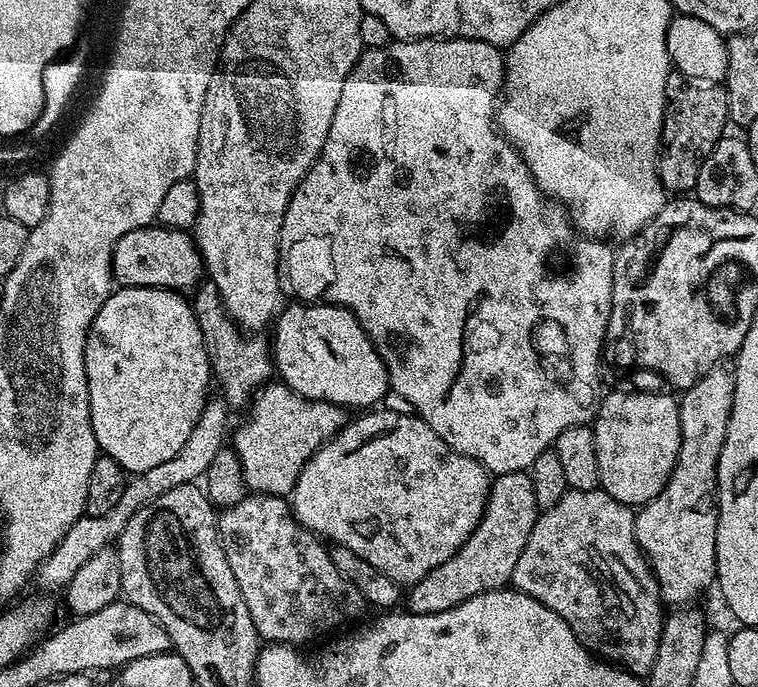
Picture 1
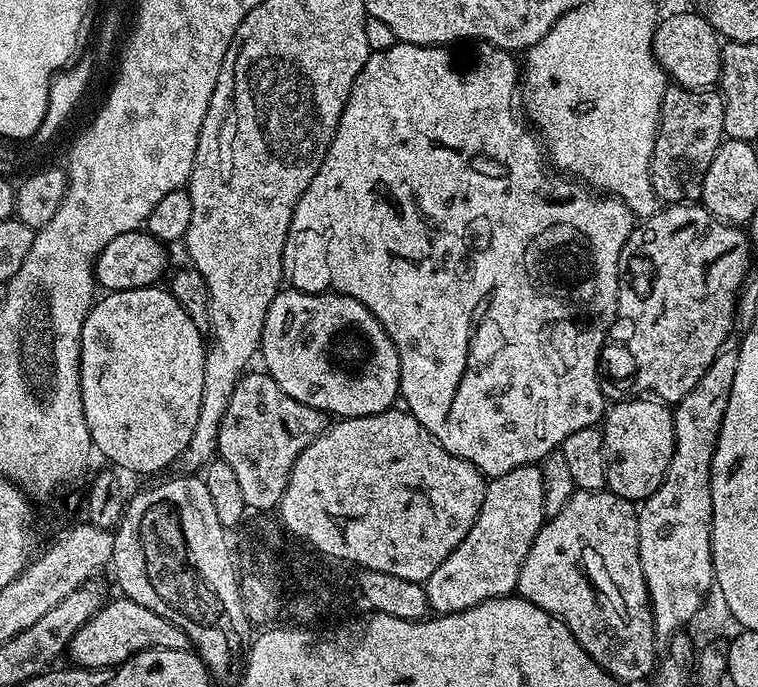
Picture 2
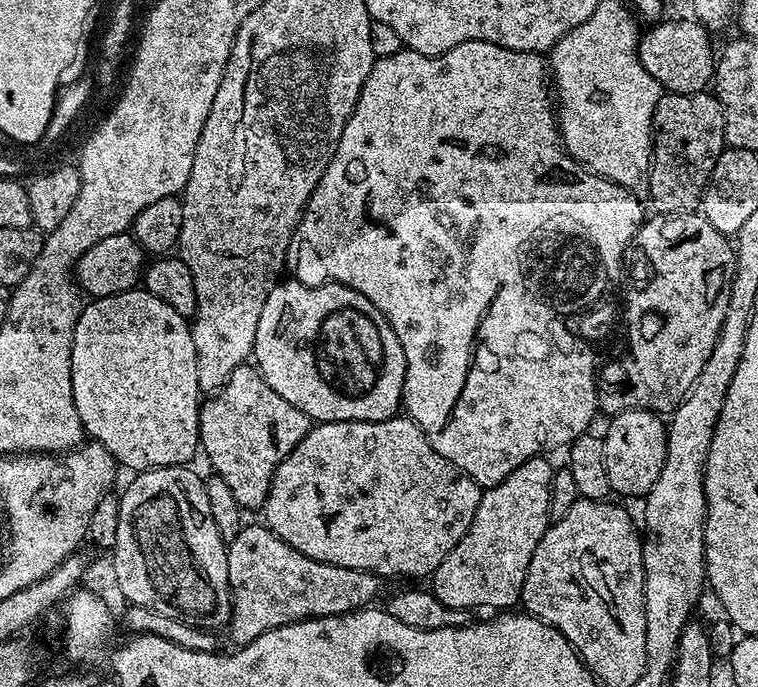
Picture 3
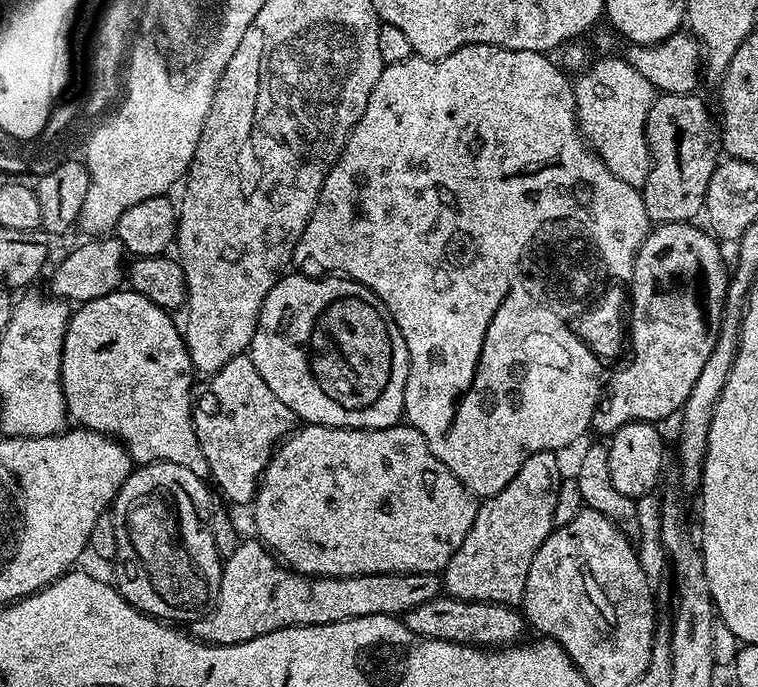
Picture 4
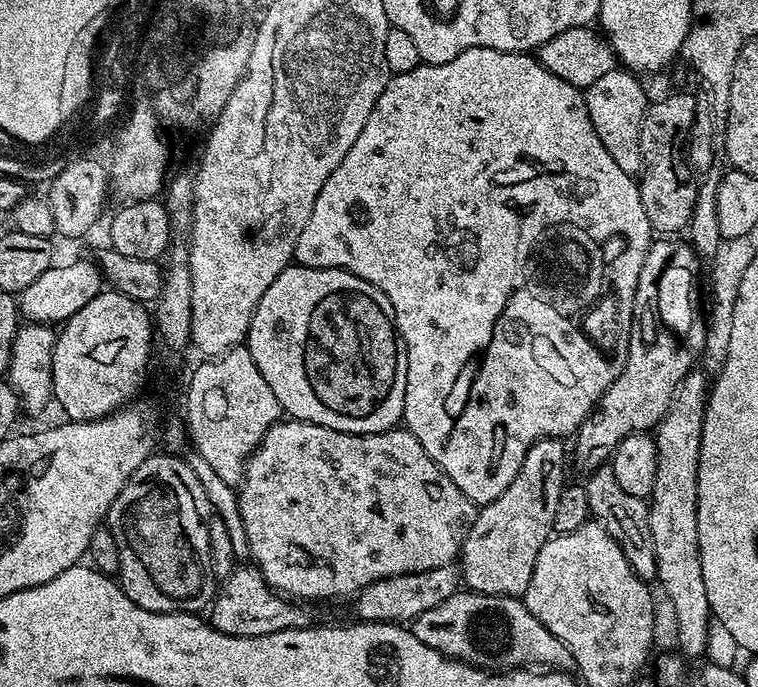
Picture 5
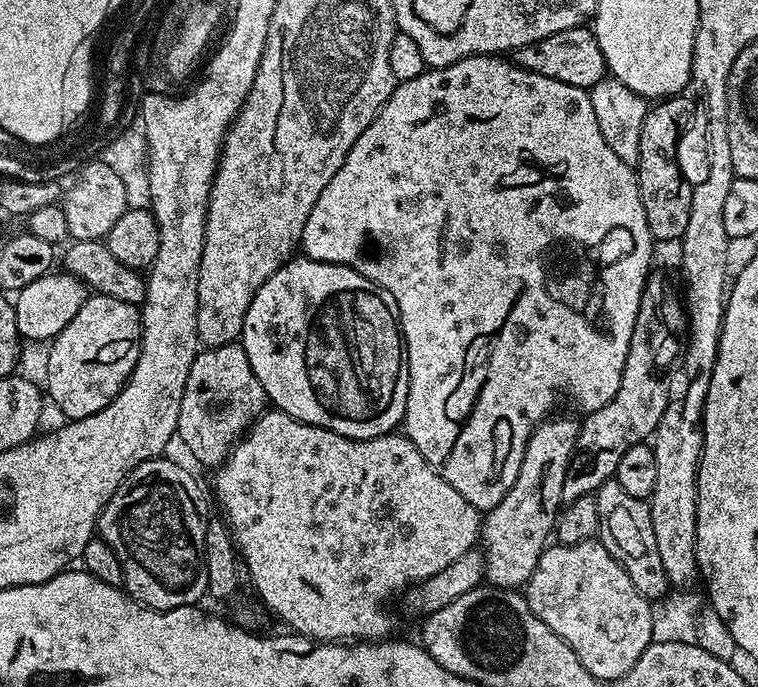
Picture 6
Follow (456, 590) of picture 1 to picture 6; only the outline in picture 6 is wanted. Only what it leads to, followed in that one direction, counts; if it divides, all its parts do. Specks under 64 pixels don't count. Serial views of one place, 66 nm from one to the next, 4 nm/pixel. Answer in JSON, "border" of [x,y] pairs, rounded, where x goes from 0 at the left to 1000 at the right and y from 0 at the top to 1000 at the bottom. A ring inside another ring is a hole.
{"border":[[[703,635],[699,636],[678,707],[673,707],[668,725],[662,725],[657,737],[642,741],[637,753],[639,837],[650,856],[690,857],[730,779],[741,744],[741,707],[747,702],[747,684],[755,667],[747,667],[741,655],[734,658],[726,652],[728,649],[723,649],[723,643],[704,646]]]}

